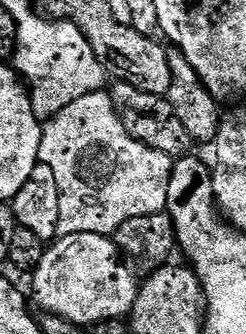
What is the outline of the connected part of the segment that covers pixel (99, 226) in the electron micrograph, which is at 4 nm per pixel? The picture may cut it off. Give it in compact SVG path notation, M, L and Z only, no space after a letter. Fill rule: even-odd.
M108 93L79 96L75 104L67 104L63 112L48 119L41 132L39 162L40 165L51 168L51 172L55 172L55 184L59 184L58 235L113 236L118 228L127 224L127 220L159 214L167 207L167 184L171 180L174 159L155 148L147 148L147 144L130 136L113 110L113 101L109 99Z

